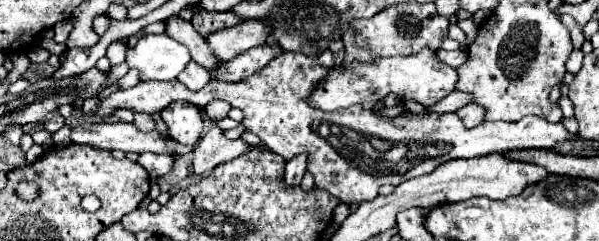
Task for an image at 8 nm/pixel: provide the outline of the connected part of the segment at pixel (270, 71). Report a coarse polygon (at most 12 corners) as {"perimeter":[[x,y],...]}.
{"perimeter":[[286,51],[238,83],[140,81],[84,115],[224,99],[348,205],[450,159],[582,139],[528,115],[388,119],[306,97],[326,73]]}

